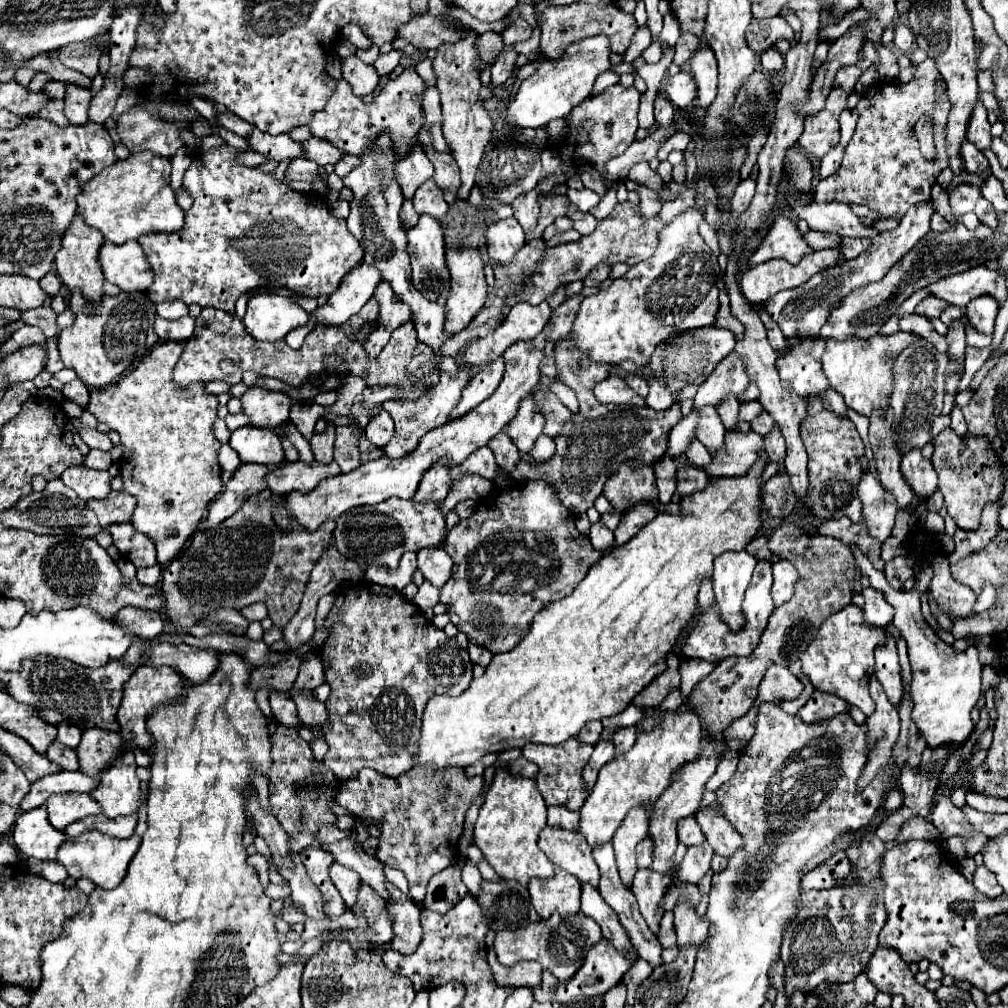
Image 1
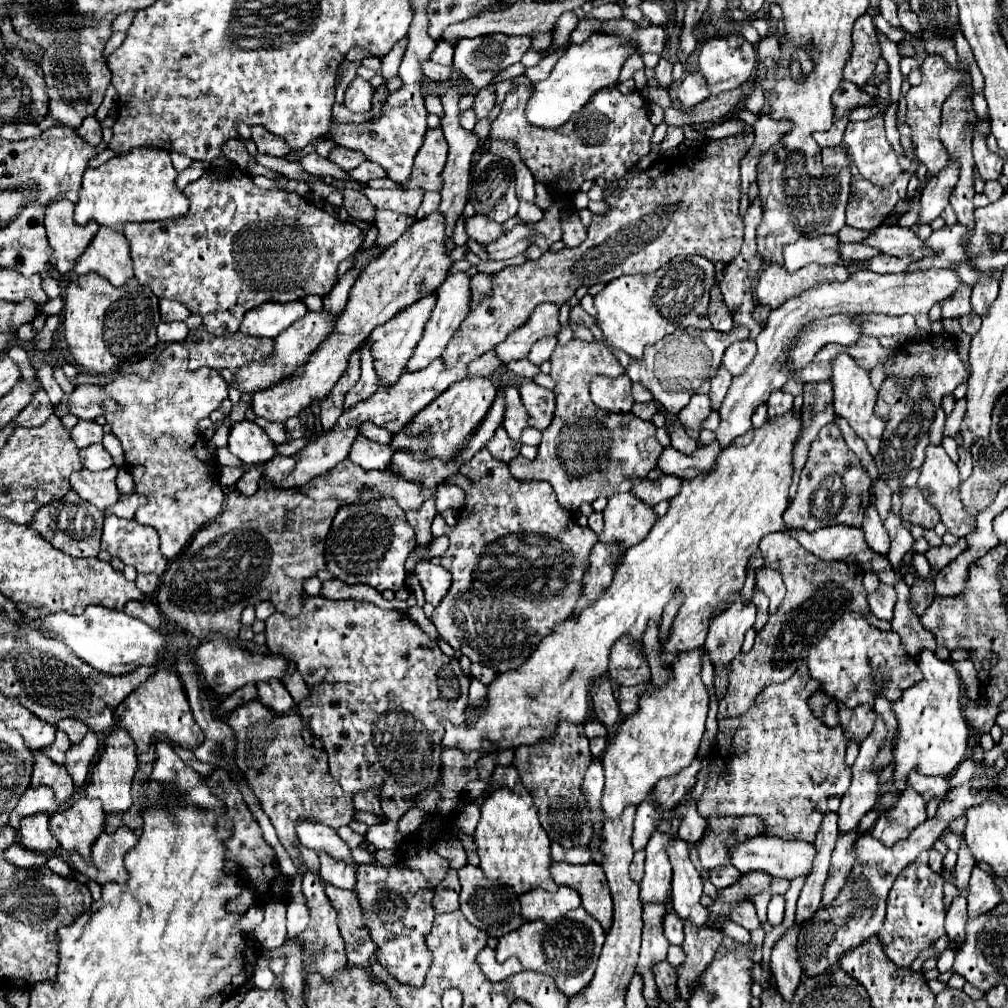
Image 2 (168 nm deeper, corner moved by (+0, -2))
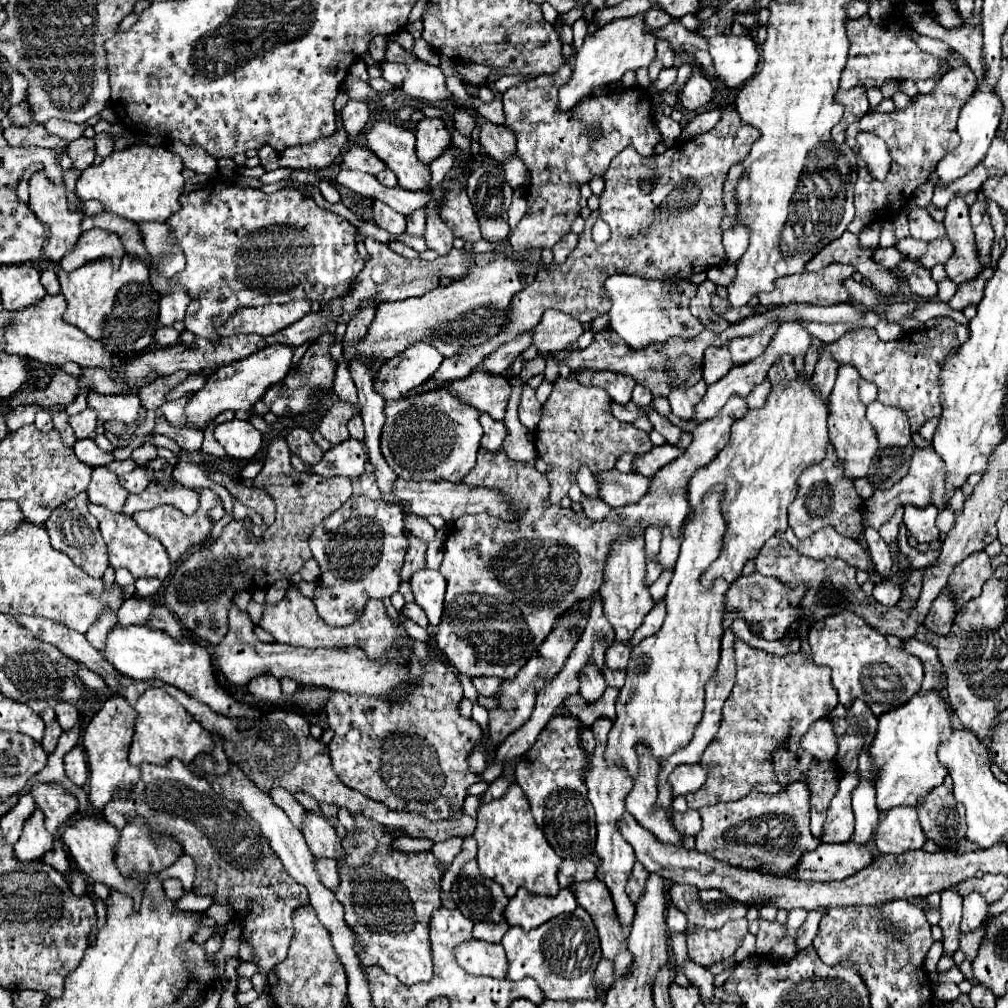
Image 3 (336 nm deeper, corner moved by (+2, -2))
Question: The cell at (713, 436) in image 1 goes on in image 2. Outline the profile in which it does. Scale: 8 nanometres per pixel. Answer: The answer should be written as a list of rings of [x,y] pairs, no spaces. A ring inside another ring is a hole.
[[[695,394],[695,396],[691,396],[691,402],[679,412],[679,420],[685,428],[693,428],[693,430],[701,432],[701,422],[709,416],[709,412],[711,412],[709,396]]]

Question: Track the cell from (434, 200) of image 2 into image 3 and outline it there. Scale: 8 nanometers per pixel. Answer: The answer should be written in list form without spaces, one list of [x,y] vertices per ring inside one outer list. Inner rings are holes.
[[[419,208],[407,218],[407,234],[423,236],[423,232],[425,232],[425,208]]]

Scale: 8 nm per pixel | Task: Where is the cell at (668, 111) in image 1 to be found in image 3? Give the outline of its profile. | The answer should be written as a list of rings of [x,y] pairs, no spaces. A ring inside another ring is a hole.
[[[657,40],[657,60],[661,60],[665,68],[673,66],[675,54],[673,54],[673,50],[669,48],[669,44],[665,40]]]

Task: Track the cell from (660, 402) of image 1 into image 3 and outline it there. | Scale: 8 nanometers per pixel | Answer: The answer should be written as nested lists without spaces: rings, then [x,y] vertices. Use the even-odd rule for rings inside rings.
[[[629,402],[627,406],[619,406],[619,404],[611,404],[611,414],[621,420],[621,422],[635,422],[641,416],[641,408],[633,402]]]

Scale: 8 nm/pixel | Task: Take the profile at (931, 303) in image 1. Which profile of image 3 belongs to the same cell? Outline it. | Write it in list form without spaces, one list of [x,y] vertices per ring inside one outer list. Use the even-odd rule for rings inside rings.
[[[985,268],[985,270],[981,270],[977,278],[959,284],[955,296],[953,296],[947,304],[949,304],[953,310],[965,310],[965,308],[971,306],[971,304],[977,306],[977,304],[981,302],[981,298],[983,298],[985,282],[987,282],[991,276],[993,276],[993,268]]]

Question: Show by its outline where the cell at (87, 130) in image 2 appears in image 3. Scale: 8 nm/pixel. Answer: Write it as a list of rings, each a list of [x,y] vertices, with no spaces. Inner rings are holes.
[[[77,138],[69,144],[67,148],[67,154],[73,158],[73,168],[79,168],[79,170],[85,170],[93,164],[93,158],[95,158],[95,142],[91,138]]]

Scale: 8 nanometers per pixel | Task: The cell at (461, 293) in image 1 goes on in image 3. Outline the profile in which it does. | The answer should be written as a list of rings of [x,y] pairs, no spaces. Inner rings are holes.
[[[419,342],[385,362],[375,376],[375,390],[385,396],[385,400],[399,400],[405,392],[417,388],[421,382],[433,376],[441,366],[441,352],[429,342]]]

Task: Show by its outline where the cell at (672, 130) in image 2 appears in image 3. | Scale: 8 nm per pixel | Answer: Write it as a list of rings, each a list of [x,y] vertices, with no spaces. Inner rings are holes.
[[[663,116],[663,118],[657,122],[657,128],[661,130],[661,136],[663,136],[663,138],[677,140],[677,138],[681,136],[681,126],[679,126],[679,122],[675,122],[675,120],[669,118],[669,116]]]

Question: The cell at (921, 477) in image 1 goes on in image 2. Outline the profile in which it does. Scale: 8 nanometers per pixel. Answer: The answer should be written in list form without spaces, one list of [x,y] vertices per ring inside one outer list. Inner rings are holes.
[[[905,488],[901,500],[903,500],[903,508],[901,508],[903,520],[915,526],[923,526],[927,530],[935,528],[935,524],[939,522],[939,512],[931,504],[927,504],[927,500],[923,500],[919,488]]]

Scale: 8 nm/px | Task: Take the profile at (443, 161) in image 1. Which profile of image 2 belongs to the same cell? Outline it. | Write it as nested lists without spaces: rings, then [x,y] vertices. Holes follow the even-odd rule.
[[[441,126],[437,128],[427,128],[425,132],[425,140],[423,140],[423,146],[419,148],[417,156],[415,156],[415,166],[413,166],[413,176],[407,184],[400,184],[404,188],[423,188],[423,190],[439,190],[441,188],[441,170],[443,170],[443,164],[447,160],[447,142],[445,142],[445,136],[441,132]]]

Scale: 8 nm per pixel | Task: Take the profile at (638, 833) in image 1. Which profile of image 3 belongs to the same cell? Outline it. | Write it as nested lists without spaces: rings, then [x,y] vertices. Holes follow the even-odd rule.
[[[681,764],[677,766],[671,776],[669,776],[669,784],[675,792],[675,796],[679,794],[693,794],[697,790],[701,790],[701,786],[705,784],[705,778],[707,778],[707,770],[701,768],[699,764],[691,766],[691,764]]]

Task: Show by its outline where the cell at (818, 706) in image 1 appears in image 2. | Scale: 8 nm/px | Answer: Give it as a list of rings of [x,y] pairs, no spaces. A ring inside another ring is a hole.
[[[837,702],[839,706],[839,718],[843,724],[843,734],[851,742],[863,742],[867,734],[873,730],[875,724],[875,712],[871,706],[857,706],[857,708],[847,708],[843,702]]]

